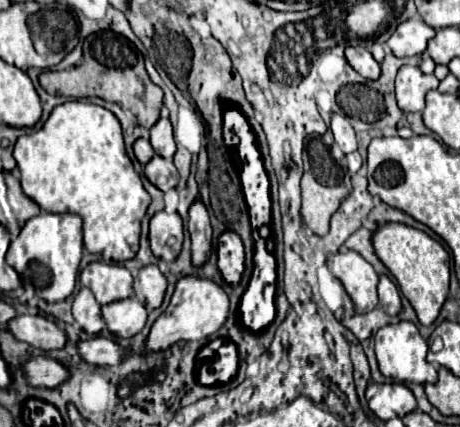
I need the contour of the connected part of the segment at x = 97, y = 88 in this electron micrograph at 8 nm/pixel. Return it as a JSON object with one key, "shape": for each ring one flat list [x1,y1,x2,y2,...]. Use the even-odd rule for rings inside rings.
{"shape":[[111,30,95,32,85,40,83,64,61,72,41,72,39,84,45,92,69,98,91,98,99,96,107,102,119,104,123,110,131,110,141,128,151,128,159,120,159,110,163,106,163,90,155,86,143,66,143,56,125,36]]}

